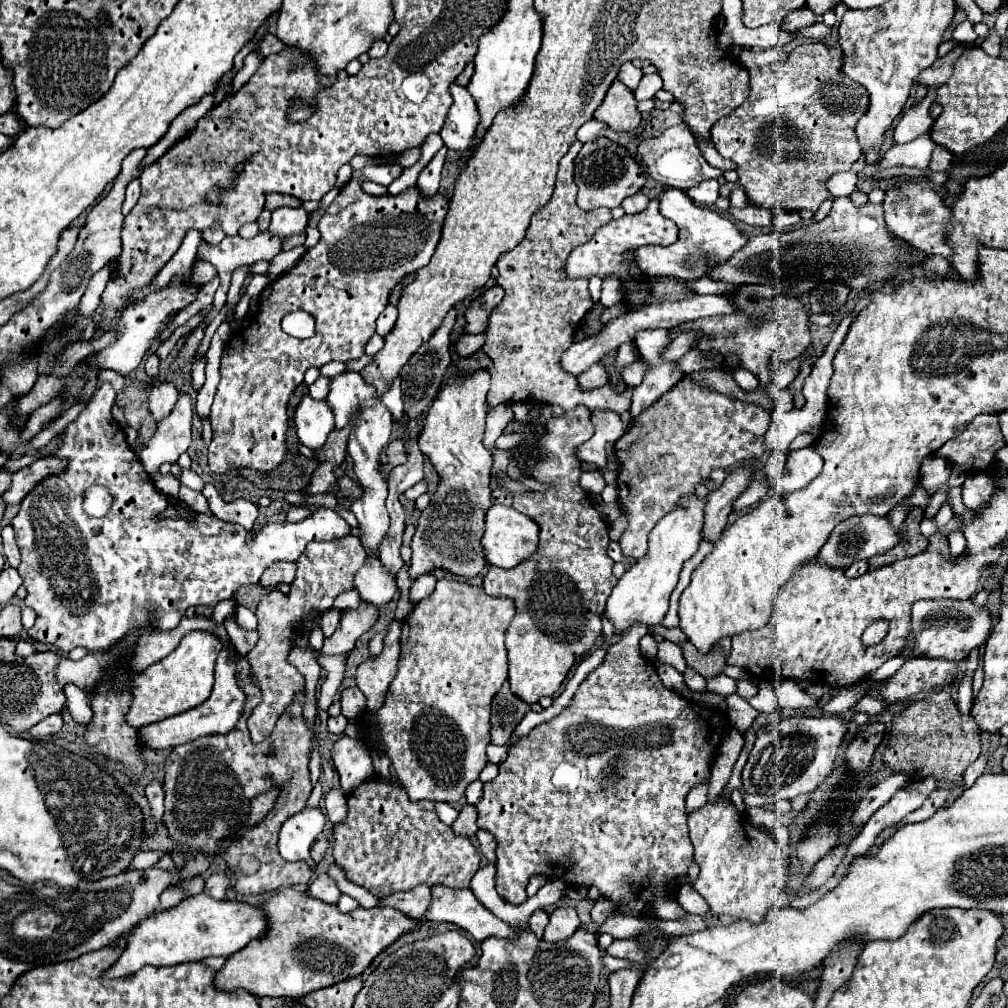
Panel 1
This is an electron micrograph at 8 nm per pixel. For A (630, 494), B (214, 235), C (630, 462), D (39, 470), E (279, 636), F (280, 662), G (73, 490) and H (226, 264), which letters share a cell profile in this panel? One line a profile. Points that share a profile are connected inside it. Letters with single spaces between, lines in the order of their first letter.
A C
B
D
E F
G
H

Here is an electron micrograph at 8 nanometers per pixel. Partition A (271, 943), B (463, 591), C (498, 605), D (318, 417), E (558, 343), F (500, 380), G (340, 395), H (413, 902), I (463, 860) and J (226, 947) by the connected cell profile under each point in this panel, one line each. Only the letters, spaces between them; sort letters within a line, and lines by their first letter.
A
B C
D
E F
G
H
I
J

